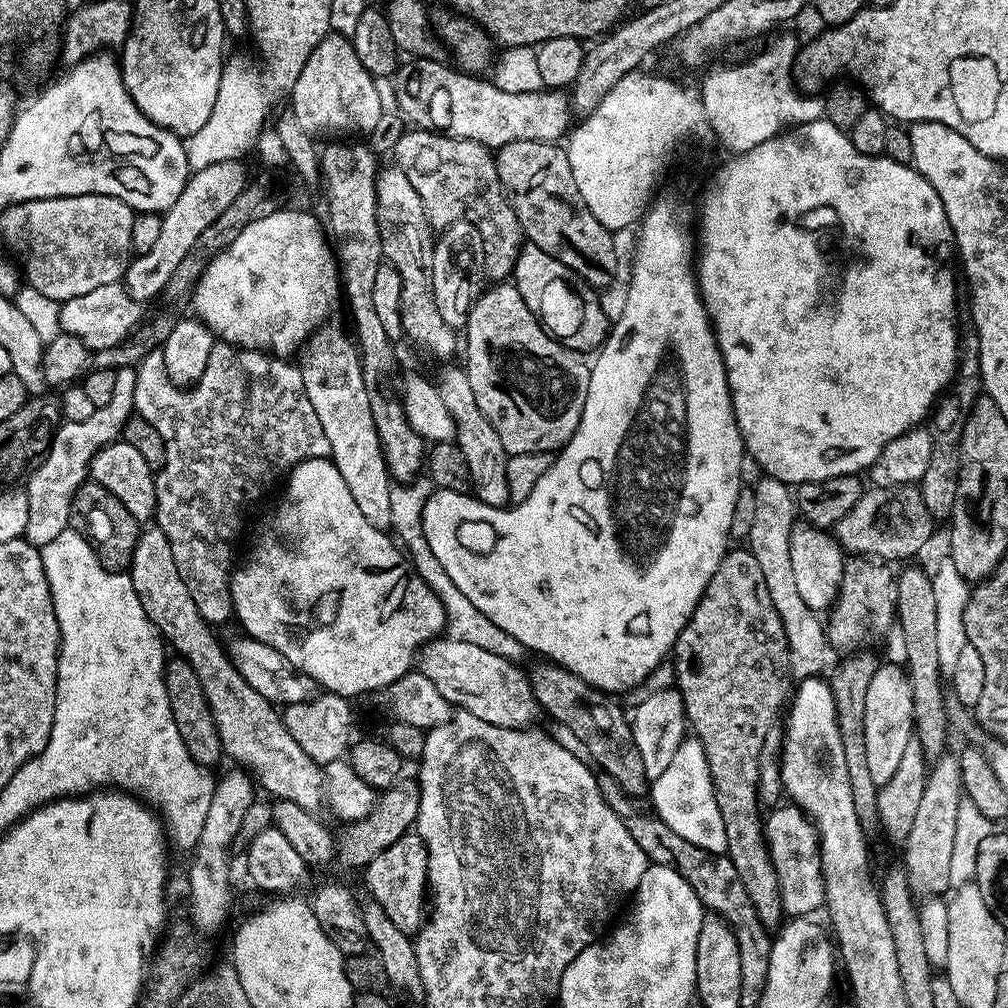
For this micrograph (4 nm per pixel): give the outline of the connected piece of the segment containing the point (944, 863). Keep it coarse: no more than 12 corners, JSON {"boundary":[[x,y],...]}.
{"boundary":[[935,757],[902,867],[914,890],[949,891],[963,786]]}

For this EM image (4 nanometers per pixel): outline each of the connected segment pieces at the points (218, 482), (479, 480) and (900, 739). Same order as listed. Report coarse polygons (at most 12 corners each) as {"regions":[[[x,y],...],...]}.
{"regions":[[[152,350],[135,415],[166,446],[154,524],[210,626],[248,507],[331,457],[288,358]],[[467,371],[436,378],[476,499],[510,502],[510,454],[479,410]],[[881,663],[866,689],[866,759],[885,784],[914,738],[907,671]]]}

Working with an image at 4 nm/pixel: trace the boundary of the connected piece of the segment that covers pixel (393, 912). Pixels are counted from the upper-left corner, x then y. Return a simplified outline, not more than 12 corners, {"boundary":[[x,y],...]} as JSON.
{"boundary":[[419,832],[367,864],[368,896],[398,930],[420,931],[429,890]]}

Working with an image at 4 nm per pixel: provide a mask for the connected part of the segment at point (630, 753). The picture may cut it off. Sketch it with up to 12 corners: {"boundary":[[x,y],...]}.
{"boundary":[[561,668],[527,669],[537,705],[629,796],[649,791],[626,712]]}

